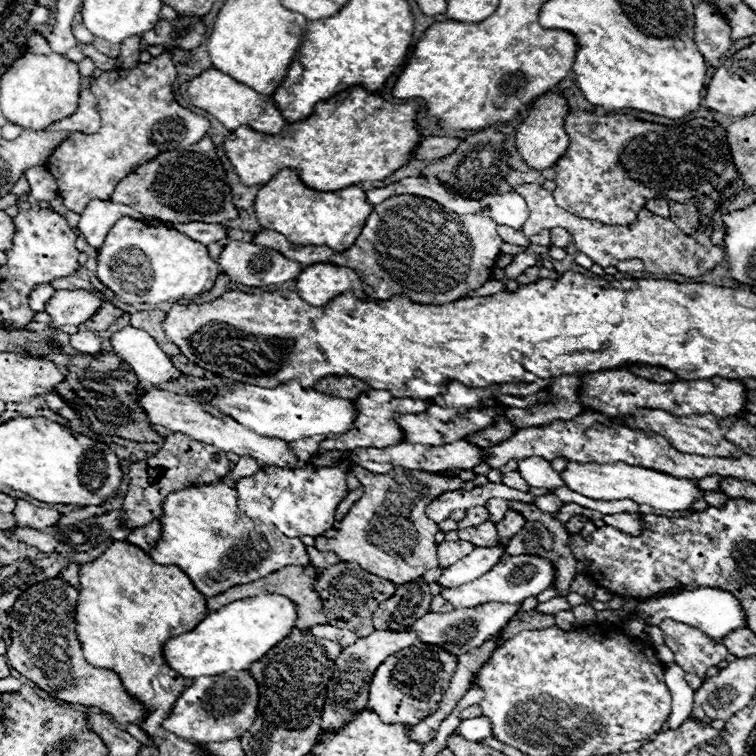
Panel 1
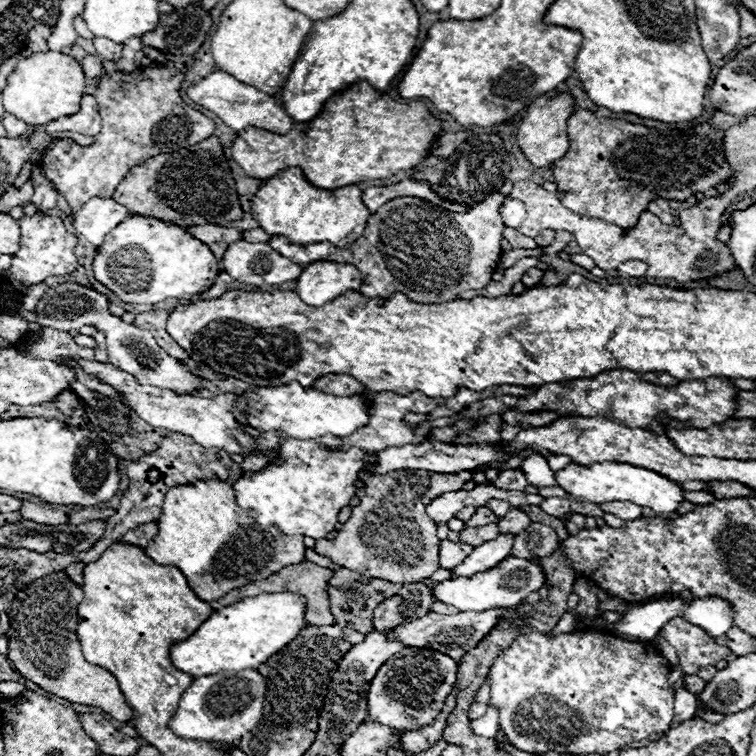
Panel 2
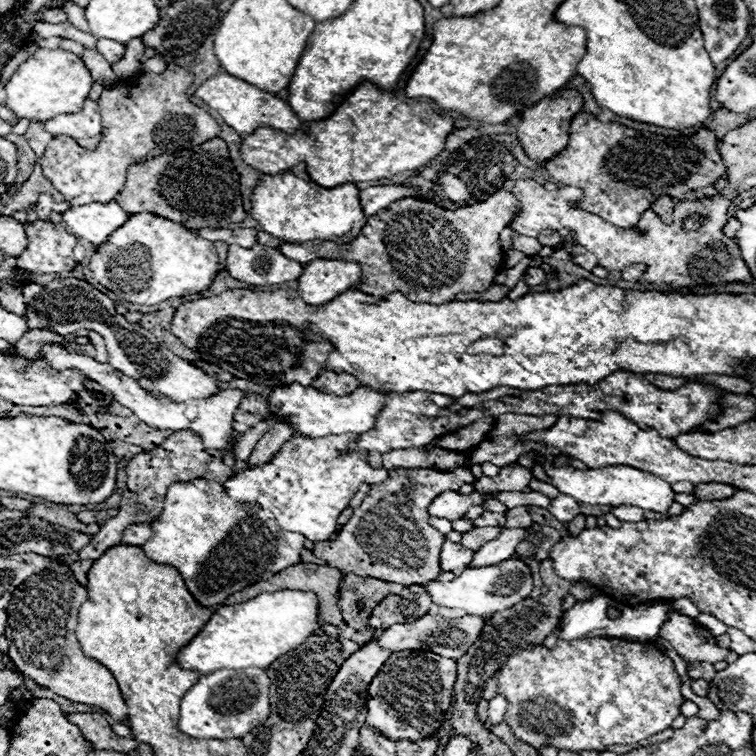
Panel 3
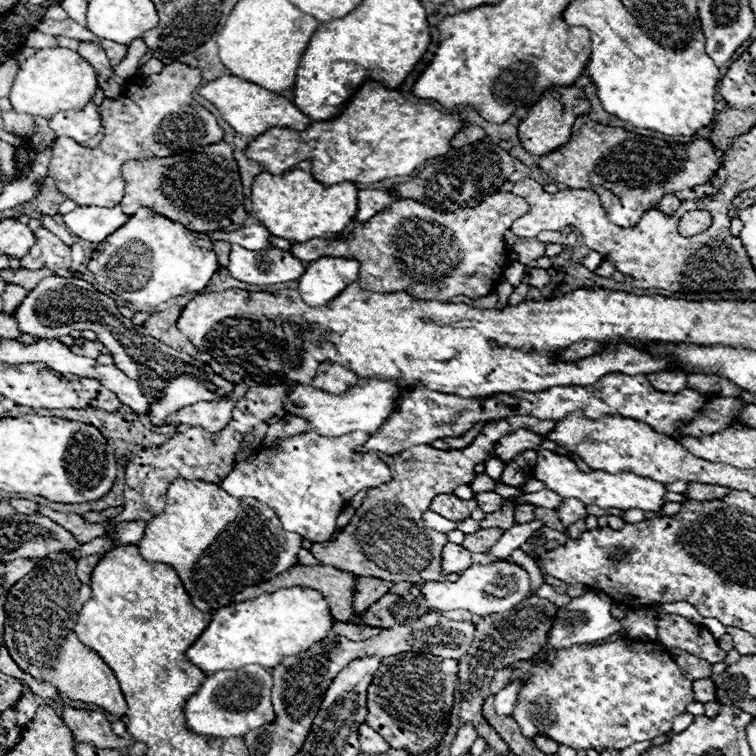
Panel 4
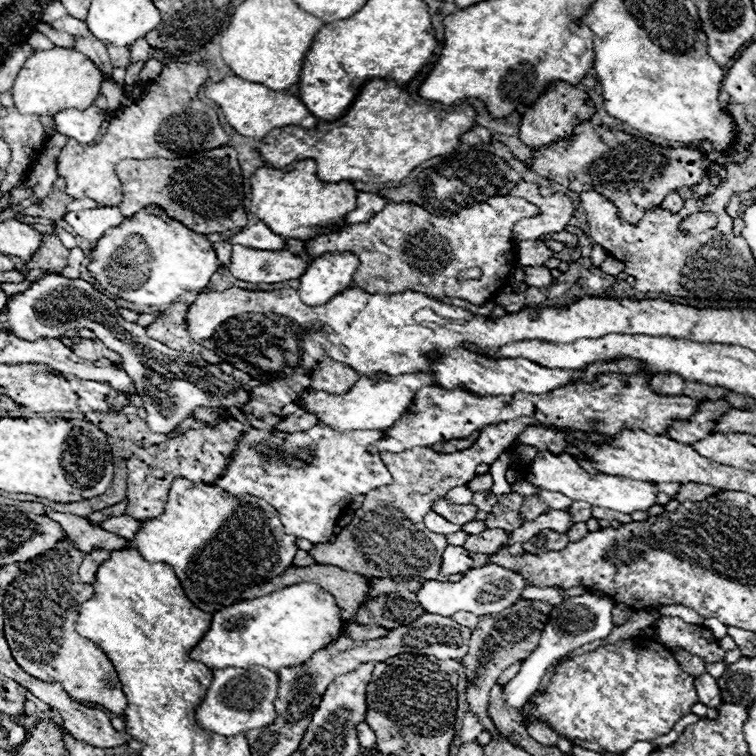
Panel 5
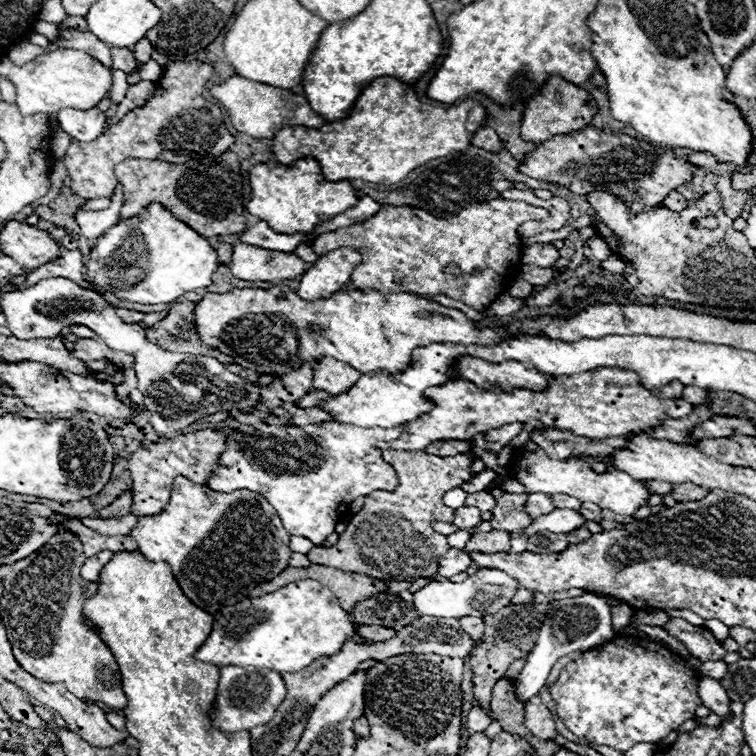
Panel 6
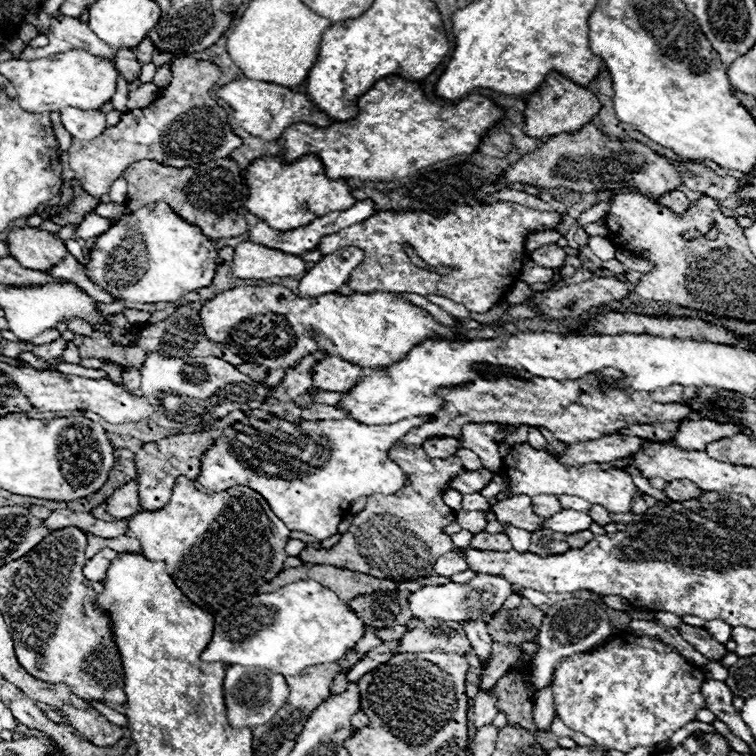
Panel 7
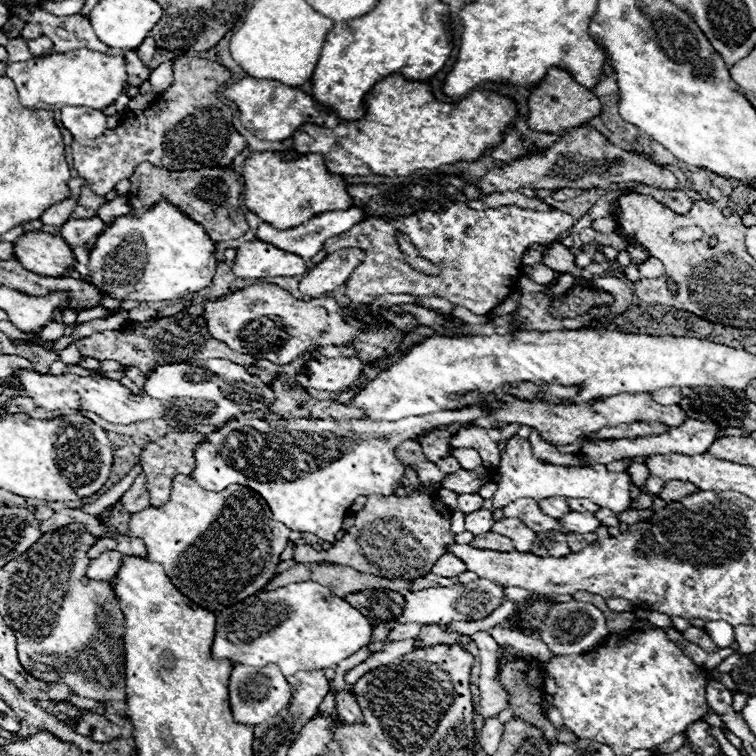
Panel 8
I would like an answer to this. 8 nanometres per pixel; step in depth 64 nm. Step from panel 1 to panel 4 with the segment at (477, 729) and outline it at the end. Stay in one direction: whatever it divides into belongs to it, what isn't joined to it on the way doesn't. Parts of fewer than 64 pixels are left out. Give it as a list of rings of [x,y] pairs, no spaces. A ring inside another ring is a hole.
[[[508,684],[504,690],[500,690],[494,698],[494,710],[498,716],[508,716],[516,704],[516,692],[518,684]]]

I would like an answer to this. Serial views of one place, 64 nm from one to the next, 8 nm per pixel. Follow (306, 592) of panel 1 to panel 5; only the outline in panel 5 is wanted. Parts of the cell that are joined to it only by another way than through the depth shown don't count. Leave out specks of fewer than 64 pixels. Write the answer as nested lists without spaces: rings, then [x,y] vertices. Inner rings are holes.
[[[312,564],[312,566],[306,566],[306,568],[300,568],[300,566],[290,566],[288,570],[284,570],[284,574],[272,578],[272,582],[266,582],[266,584],[260,584],[260,586],[254,586],[252,590],[246,590],[240,600],[252,600],[252,598],[258,598],[258,596],[264,596],[264,594],[270,594],[278,588],[284,588],[284,586],[292,586],[292,584],[300,584],[300,582],[314,582],[318,584],[320,588],[324,588],[326,592],[330,592],[334,596],[334,602],[340,610],[340,616],[342,620],[350,622],[354,618],[354,614],[358,612],[366,592],[368,592],[368,580],[360,574],[354,574],[354,572],[344,572],[340,568],[334,568],[334,566],[322,566],[322,564]]]

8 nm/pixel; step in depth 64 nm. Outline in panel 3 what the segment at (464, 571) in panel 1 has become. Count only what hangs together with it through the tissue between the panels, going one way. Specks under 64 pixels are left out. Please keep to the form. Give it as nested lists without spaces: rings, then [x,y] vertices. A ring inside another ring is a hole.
[[[504,528],[500,532],[500,538],[486,542],[480,550],[474,552],[468,568],[484,568],[484,566],[492,566],[492,564],[498,564],[502,560],[508,560],[514,554],[514,548],[518,546],[518,542],[524,538],[524,534],[526,534],[526,530]]]

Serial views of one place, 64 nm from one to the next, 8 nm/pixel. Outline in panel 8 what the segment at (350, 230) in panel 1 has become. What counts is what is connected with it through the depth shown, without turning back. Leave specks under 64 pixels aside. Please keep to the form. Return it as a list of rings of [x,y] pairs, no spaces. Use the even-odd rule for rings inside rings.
[[[256,152],[246,160],[242,176],[246,184],[246,208],[278,230],[300,226],[322,212],[348,210],[352,206],[352,196],[346,190],[346,182],[342,176],[328,172],[320,154],[298,156],[292,152]]]

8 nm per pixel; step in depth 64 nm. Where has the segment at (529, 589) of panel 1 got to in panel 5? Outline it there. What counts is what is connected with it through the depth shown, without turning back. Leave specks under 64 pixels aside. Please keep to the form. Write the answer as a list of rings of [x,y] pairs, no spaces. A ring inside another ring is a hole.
[[[486,564],[482,568],[472,568],[464,572],[460,582],[436,582],[436,580],[424,582],[422,588],[418,590],[418,602],[424,606],[428,614],[450,616],[458,610],[466,610],[476,616],[486,616],[486,614],[498,614],[500,610],[506,610],[508,606],[516,604],[524,588],[526,588],[526,580],[522,574],[506,570],[502,566]],[[492,582],[500,582],[500,584],[492,584]]]

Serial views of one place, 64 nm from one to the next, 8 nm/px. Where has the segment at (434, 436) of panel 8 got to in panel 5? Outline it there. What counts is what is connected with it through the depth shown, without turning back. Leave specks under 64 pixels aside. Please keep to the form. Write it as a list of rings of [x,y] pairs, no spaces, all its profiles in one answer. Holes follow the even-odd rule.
[[[472,432],[468,438],[462,438],[462,440],[448,440],[448,442],[438,442],[438,444],[432,444],[432,450],[436,452],[456,452],[456,450],[466,450],[468,446],[472,446],[478,438],[478,432]]]

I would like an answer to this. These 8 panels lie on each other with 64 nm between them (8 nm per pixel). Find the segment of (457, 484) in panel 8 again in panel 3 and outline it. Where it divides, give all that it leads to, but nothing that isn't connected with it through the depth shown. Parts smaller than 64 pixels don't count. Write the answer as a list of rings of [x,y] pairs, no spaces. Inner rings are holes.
[[[482,476],[480,480],[474,482],[474,488],[476,490],[484,490],[484,492],[496,492],[496,490],[502,490],[498,486],[498,480],[496,478],[488,478],[488,476]]]

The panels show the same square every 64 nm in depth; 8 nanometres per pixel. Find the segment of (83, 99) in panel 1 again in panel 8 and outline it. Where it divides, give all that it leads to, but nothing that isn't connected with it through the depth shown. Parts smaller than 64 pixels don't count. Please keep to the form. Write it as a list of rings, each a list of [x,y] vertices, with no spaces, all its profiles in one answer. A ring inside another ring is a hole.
[[[64,106],[62,124],[74,138],[96,138],[106,130],[106,116],[100,110]]]

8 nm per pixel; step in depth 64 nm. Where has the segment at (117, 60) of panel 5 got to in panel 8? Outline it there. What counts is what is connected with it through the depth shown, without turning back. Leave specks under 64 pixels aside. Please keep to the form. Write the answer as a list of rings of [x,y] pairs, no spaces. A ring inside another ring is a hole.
[[[132,50],[124,52],[124,60],[126,60],[126,74],[128,74],[126,82],[130,86],[140,86],[150,76],[150,70],[140,62],[138,54]]]

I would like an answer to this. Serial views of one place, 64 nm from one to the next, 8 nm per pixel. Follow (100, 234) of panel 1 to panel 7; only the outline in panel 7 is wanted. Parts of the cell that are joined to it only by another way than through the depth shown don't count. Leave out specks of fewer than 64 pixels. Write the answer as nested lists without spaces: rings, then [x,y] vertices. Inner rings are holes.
[[[118,178],[114,184],[112,184],[112,190],[110,190],[110,199],[114,204],[124,204],[126,200],[127,182],[123,178]],[[90,212],[90,214],[86,214],[86,216],[82,218],[82,222],[78,224],[78,232],[76,232],[76,234],[70,232],[70,228],[62,230],[62,234],[68,234],[68,236],[72,236],[72,238],[84,238],[84,240],[88,240],[88,238],[98,238],[98,236],[104,234],[110,226],[112,226],[112,220],[108,220],[108,218],[104,218],[104,216],[98,216],[96,212]]]

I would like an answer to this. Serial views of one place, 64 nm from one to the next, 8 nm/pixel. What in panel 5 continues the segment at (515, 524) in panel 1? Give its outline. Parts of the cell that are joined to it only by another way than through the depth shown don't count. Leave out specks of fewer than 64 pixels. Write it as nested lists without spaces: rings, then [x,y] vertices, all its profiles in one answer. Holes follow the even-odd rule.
[[[530,496],[530,498],[524,498],[524,504],[522,504],[522,510],[520,510],[520,518],[524,522],[530,522],[534,518],[538,518],[540,514],[548,512],[550,508],[546,504],[542,504],[536,496]]]

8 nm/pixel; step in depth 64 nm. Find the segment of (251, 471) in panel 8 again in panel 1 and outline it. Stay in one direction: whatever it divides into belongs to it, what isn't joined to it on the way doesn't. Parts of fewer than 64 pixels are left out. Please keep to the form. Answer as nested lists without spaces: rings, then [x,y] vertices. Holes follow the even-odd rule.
[[[304,438],[300,442],[290,442],[292,450],[298,454],[298,468],[296,470],[284,470],[284,468],[262,468],[252,478],[242,478],[236,482],[238,492],[238,508],[246,512],[250,518],[262,518],[272,522],[284,536],[288,538],[302,538],[302,536],[314,536],[318,538],[322,532],[330,530],[334,526],[334,510],[336,506],[348,496],[346,488],[346,468],[350,468],[348,462],[342,462],[334,468],[318,468],[312,470],[306,466],[310,456],[318,454],[318,440],[316,438]]]

